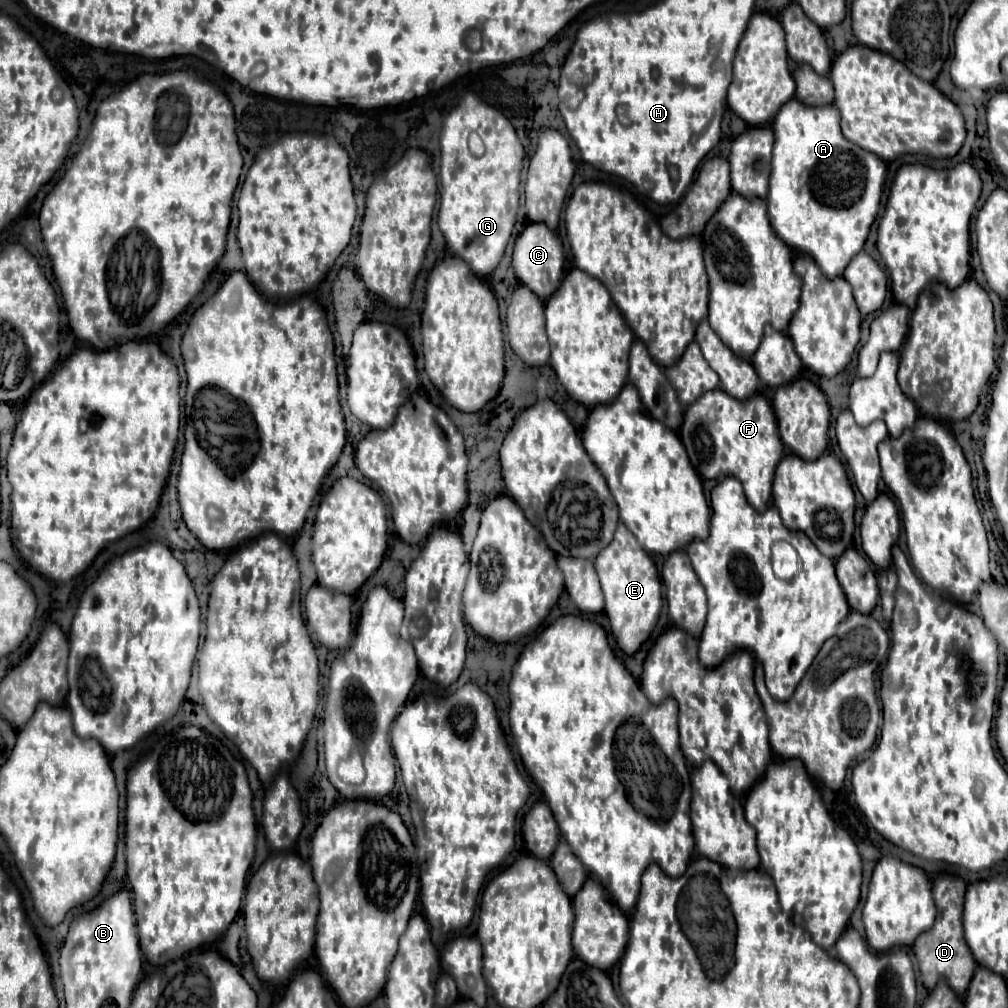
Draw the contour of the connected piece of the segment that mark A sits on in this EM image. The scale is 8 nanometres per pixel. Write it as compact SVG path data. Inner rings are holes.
M792 98L776 114L772 130L776 140L770 192L766 198L770 226L784 244L788 244L798 254L810 256L828 280L838 278L844 274L844 268L850 264L850 260L864 248L870 226L878 216L886 164L874 154L868 154L860 146L848 142L840 134L840 112L834 106L810 108Z

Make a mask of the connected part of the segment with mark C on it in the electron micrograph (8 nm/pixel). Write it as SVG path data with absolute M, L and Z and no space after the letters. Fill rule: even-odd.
M528 224L514 244L512 266L518 282L528 286L542 302L548 300L558 290L564 276L564 250L556 232L548 230L544 224Z

